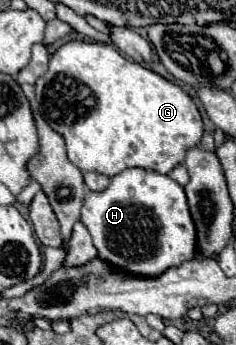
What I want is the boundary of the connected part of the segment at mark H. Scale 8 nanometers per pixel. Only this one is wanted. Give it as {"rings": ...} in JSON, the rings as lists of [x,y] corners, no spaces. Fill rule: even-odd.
{"rings":[[[143,168],[123,170],[121,174],[111,178],[107,190],[87,192],[85,204],[81,208],[81,222],[89,228],[93,236],[93,244],[99,250],[99,258],[109,260],[113,266],[123,268],[131,274],[159,276],[163,274],[163,270],[171,266],[181,266],[185,260],[193,260],[197,256],[195,226],[187,210],[187,198],[183,188],[169,176],[151,170],[143,170]]]}

